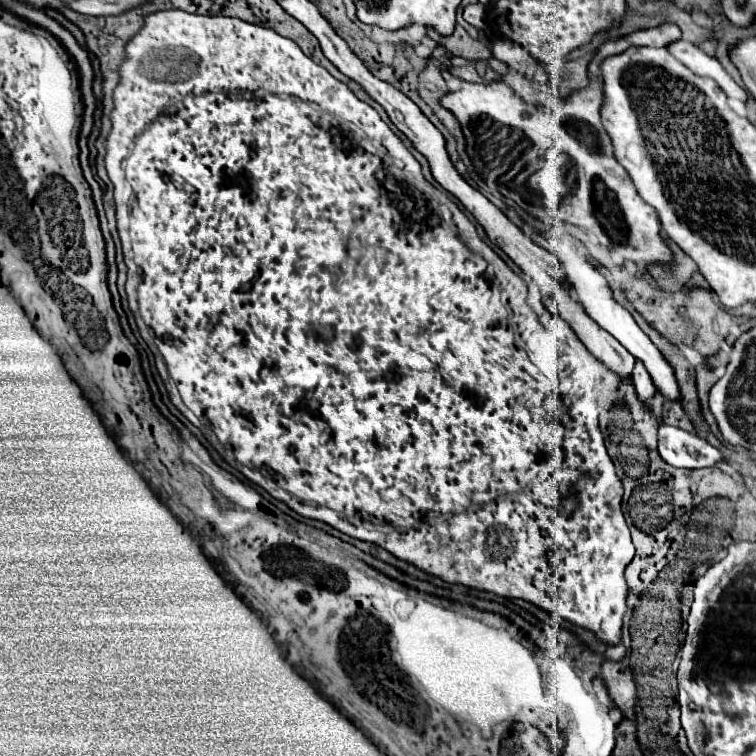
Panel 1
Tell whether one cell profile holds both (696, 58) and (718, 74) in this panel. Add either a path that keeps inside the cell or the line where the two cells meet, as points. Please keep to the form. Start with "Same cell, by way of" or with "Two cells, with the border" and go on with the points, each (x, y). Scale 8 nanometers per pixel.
Same cell, by way of (707, 66)

